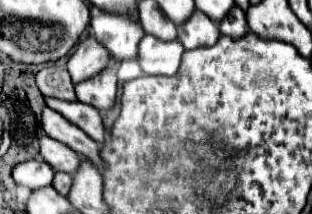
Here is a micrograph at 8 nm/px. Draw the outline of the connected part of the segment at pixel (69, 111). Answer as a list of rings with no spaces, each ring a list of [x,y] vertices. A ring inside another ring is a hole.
[[[45,99],[45,103],[47,107],[59,111],[67,121],[83,129],[97,143],[105,141],[105,129],[103,129],[99,111],[95,107],[89,107],[87,103],[81,103],[81,101],[63,101],[63,99]]]

